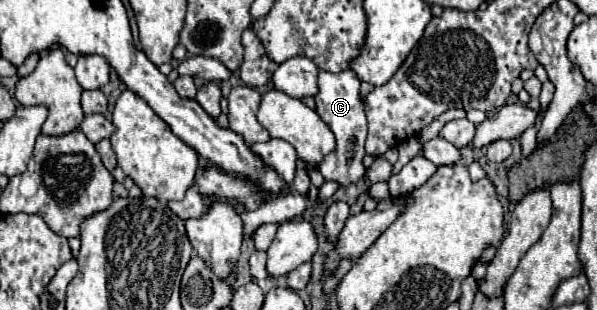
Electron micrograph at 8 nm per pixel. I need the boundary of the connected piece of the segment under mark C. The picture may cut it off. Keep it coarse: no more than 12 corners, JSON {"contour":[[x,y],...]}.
{"contour":[[350,69],[320,71],[316,111],[336,137],[320,173],[358,183],[366,113]]}

